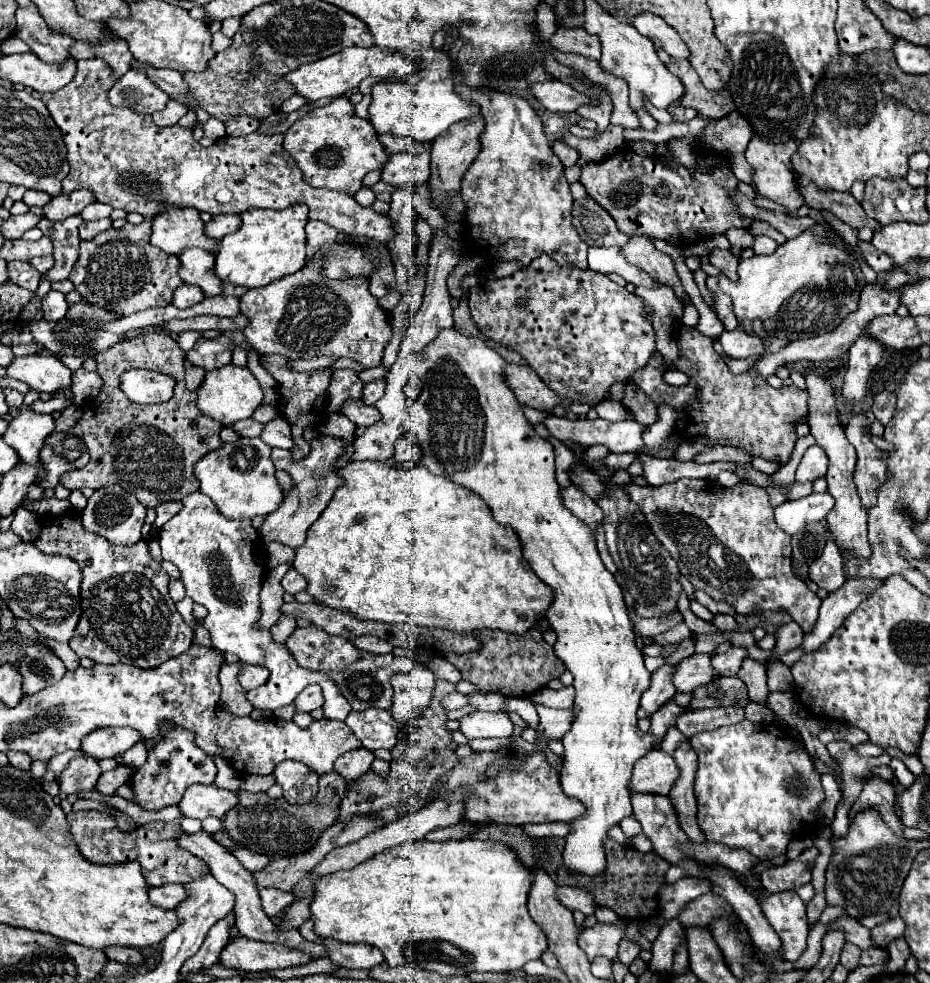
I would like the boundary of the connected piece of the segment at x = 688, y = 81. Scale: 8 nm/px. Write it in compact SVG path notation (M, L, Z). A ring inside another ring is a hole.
M671 58L671 62L667 64L667 70L671 74L675 74L685 86L685 94L679 100L681 106L691 106L701 116L709 116L709 118L727 116L735 108L735 104L733 104L733 100L731 100L727 90L711 92L711 90L707 90L703 86L703 82L697 76L697 72L691 70L689 60L673 60Z

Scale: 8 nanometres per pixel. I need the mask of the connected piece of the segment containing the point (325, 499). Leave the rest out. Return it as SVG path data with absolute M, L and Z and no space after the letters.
M321 438L321 440L313 440L311 442L311 454L301 460L301 462L293 462L289 456L289 450L281 450L281 448L271 448L271 460L275 464L275 468L283 468L291 474L293 478L293 488L291 492L285 496L285 500L281 502L281 506L271 512L263 526L259 528L259 536L263 542L281 542L287 544L291 548L297 548L299 544L305 542L305 534L309 530L309 526L319 518L319 514L325 510L325 506L329 504L335 488L341 486L341 478L335 474L335 460L345 452L345 444L337 438Z

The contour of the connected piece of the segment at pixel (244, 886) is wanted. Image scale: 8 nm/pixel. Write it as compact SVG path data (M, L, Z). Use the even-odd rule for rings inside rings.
M199 830L199 832L195 832L195 834L181 832L181 834L177 836L177 842L179 842L181 848L189 850L191 854L195 854L195 856L199 856L203 862L207 862L207 866L209 866L209 870L215 874L215 878L217 878L225 888L229 888L229 892L235 894L235 910L233 910L233 912L235 912L235 926L239 928L241 936L253 938L253 940L261 940L261 942L285 944L285 946L289 946L289 948L293 948L293 950L299 950L299 952L309 954L313 960L327 956L327 948L325 948L323 944L305 940L305 938L299 934L299 930L279 930L279 926L261 910L259 890L257 890L257 886L255 886L255 882L253 882L251 872L245 870L245 868L241 866L241 862L239 862L225 846L217 844L217 840L213 838L213 834L209 834L209 832L205 832L205 830Z

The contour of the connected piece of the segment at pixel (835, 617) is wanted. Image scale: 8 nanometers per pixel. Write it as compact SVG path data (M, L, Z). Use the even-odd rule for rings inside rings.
M849 578L839 590L831 592L821 604L817 624L813 626L811 632L803 636L803 644L801 644L803 654L819 650L833 636L833 632L843 624L843 620L859 606L859 602L867 598L867 592L879 588L881 584L883 584L881 580Z

